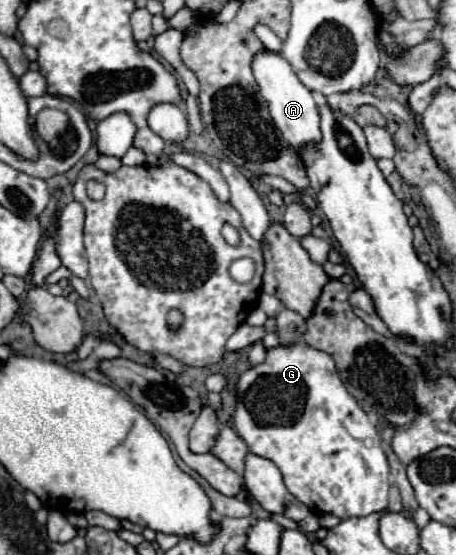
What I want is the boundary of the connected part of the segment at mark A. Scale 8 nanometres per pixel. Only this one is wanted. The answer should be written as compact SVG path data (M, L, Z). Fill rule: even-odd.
M265 50L255 56L253 74L259 84L261 96L265 98L265 102L269 106L275 126L283 132L283 138L291 144L291 148L295 148L299 152L303 146L319 144L321 142L319 108L313 100L313 94L303 86L303 82L299 82L297 74L291 70L291 64L281 54Z

